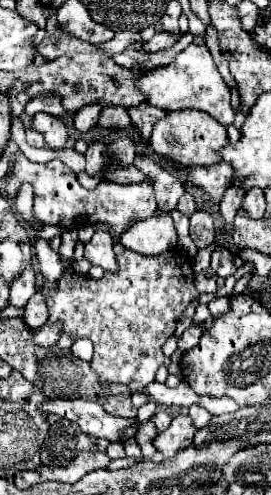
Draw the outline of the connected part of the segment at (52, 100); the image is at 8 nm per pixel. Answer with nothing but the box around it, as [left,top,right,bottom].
[24,95,68,119]

